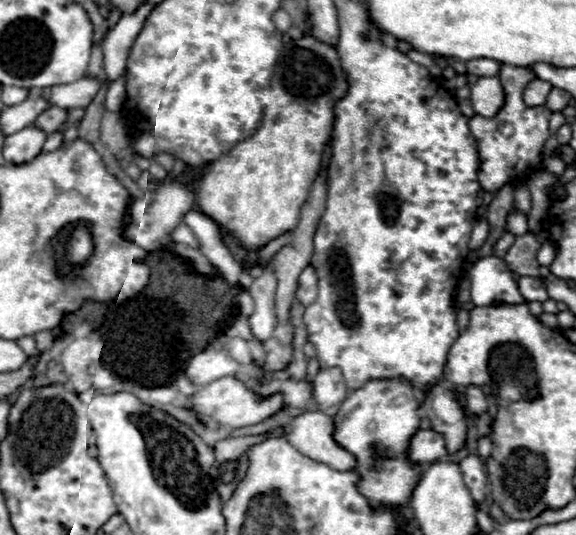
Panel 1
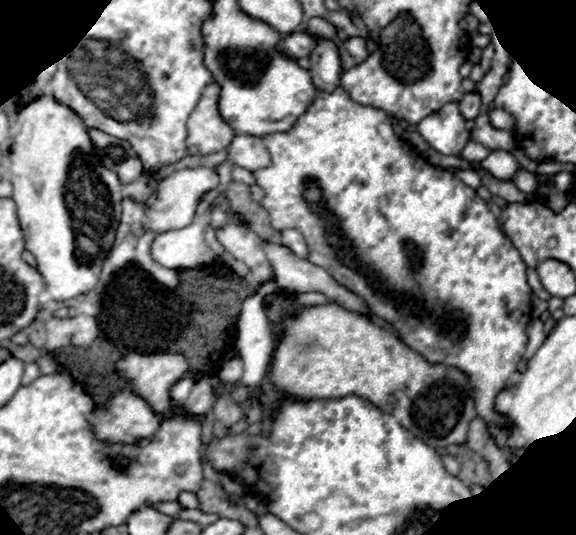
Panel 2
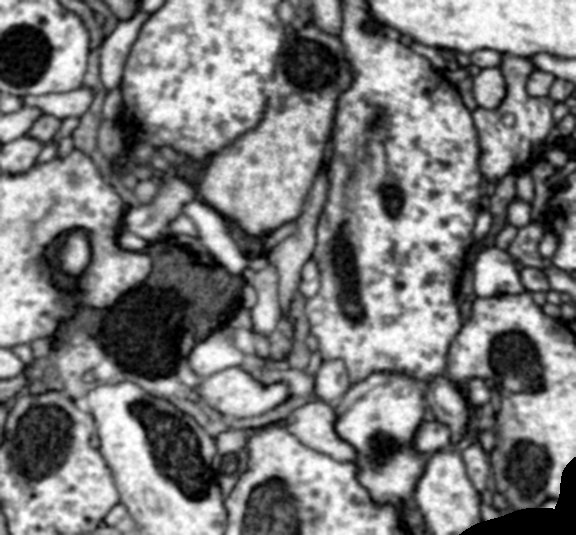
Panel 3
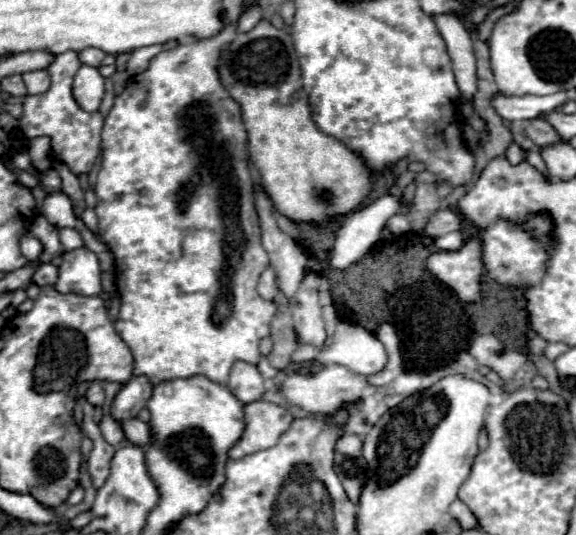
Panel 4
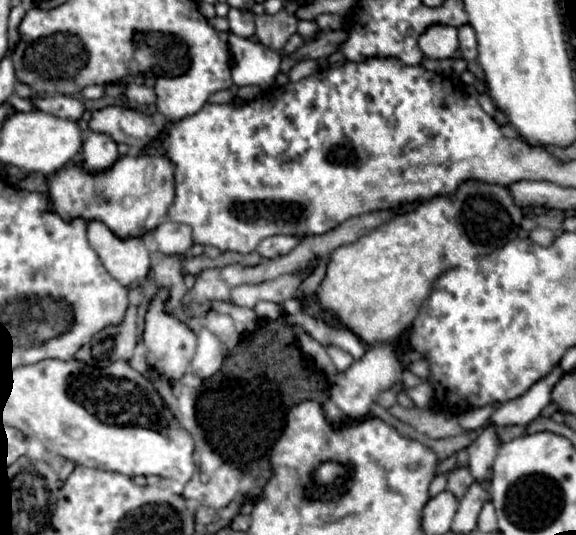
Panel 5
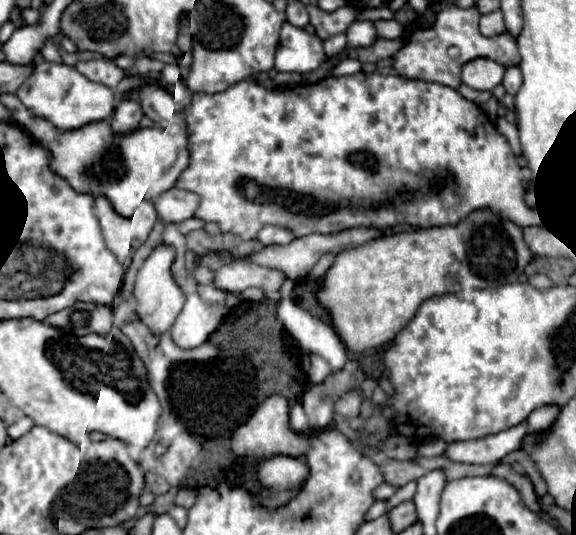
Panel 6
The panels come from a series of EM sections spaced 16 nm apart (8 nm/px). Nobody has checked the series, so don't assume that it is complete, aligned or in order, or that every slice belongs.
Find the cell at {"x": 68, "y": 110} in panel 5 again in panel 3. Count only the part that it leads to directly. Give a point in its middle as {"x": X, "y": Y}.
{"x": 476, "y": 462}

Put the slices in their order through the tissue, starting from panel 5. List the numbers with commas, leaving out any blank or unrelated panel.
5, 1, 3, 6, 2, 4

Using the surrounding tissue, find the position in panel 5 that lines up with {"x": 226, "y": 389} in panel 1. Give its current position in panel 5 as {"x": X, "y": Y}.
{"x": 183, "y": 340}

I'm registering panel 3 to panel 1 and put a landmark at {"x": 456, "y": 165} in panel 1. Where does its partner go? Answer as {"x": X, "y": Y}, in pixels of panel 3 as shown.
{"x": 459, "y": 157}

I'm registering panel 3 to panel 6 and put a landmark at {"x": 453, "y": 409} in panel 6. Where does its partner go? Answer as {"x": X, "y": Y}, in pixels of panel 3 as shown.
{"x": 152, "y": 88}

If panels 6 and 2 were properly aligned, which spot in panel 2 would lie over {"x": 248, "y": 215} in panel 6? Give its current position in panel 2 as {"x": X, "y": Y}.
{"x": 292, "y": 210}

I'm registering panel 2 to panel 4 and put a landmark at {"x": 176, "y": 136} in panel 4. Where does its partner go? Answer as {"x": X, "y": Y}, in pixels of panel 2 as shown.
{"x": 458, "y": 297}

